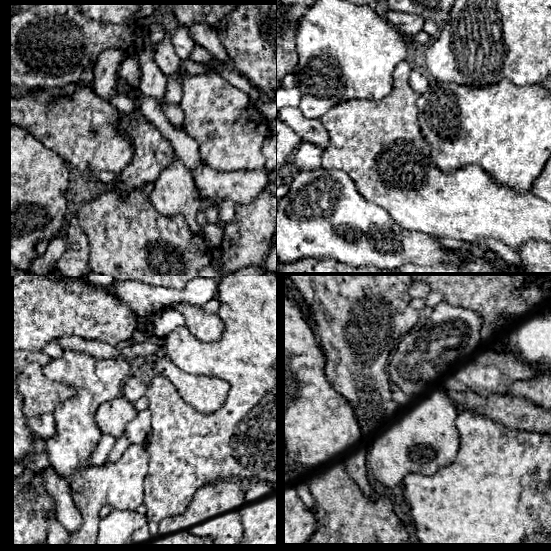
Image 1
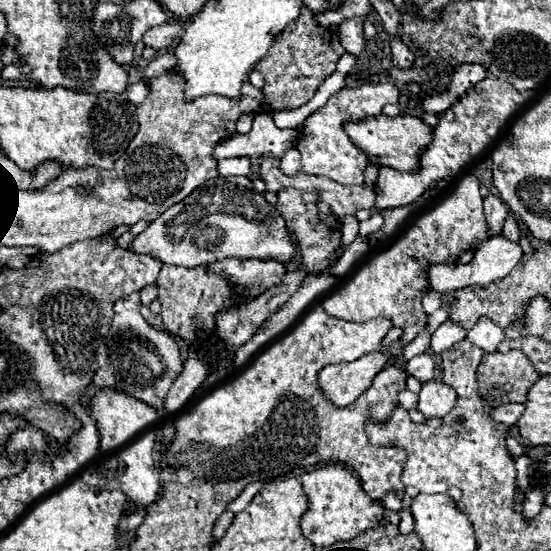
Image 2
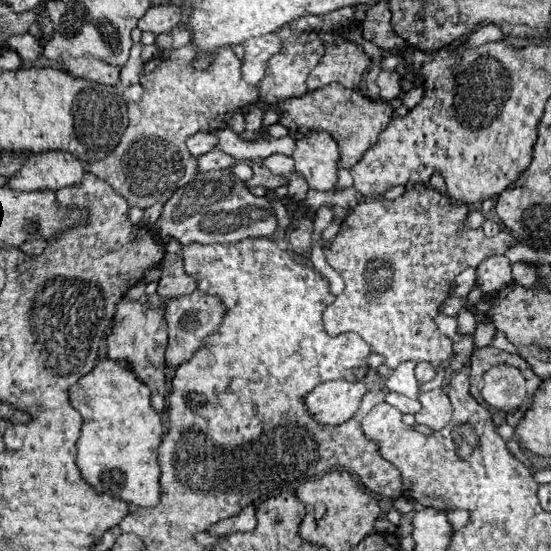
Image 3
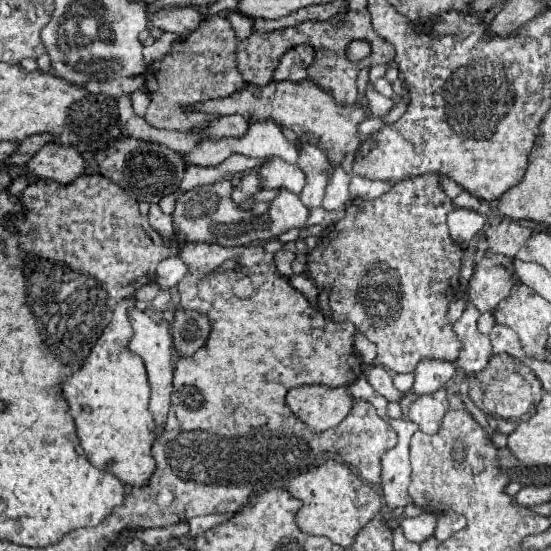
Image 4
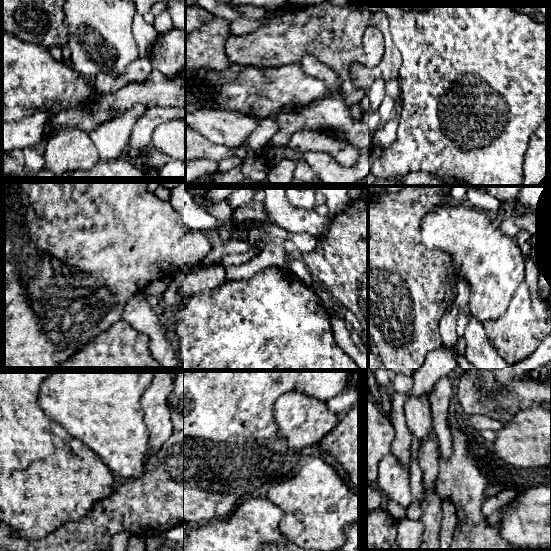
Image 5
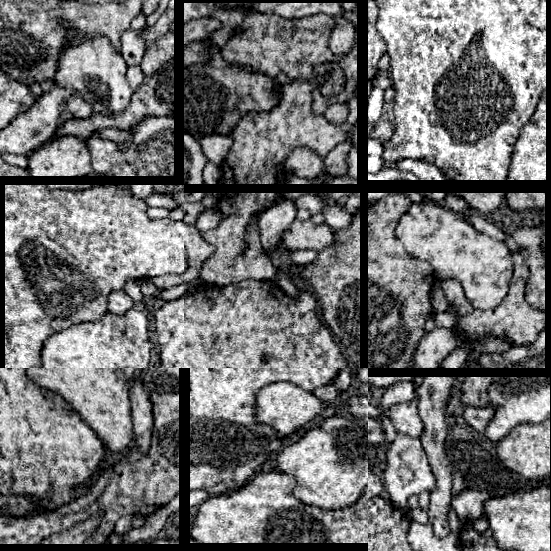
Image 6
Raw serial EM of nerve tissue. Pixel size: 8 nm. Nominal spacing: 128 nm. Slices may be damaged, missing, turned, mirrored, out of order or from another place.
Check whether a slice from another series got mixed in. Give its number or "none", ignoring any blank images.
none

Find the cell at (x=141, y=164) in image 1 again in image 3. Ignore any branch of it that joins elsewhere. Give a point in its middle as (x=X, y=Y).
(x=354, y=122)

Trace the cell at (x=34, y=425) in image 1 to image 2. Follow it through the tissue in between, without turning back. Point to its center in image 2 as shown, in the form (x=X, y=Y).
(x=508, y=415)

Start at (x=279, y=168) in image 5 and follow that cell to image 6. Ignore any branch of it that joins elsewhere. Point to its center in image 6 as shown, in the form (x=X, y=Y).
(x=299, y=235)

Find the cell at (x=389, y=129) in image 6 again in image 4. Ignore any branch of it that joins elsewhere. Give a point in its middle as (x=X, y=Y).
(x=394, y=116)

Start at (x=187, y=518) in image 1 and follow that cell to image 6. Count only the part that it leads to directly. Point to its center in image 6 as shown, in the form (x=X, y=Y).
(x=336, y=460)

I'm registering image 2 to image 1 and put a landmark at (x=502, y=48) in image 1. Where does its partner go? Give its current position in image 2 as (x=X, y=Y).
(x=61, y=61)

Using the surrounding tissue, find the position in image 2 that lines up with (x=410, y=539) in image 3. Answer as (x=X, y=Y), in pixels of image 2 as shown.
(x=402, y=526)

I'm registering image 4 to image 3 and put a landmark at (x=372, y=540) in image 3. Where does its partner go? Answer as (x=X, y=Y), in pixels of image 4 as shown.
(x=374, y=542)

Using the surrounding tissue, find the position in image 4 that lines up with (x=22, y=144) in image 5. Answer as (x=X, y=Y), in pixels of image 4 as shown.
(x=14, y=156)

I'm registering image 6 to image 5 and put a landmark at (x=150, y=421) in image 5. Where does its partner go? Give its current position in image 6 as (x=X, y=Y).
(x=141, y=402)

